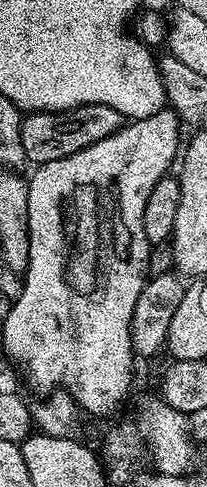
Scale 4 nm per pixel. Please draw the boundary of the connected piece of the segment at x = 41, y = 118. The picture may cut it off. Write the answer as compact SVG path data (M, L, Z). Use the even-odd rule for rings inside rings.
M89 103L83 107L73 107L70 111L35 111L27 114L22 120L20 142L24 153L31 164L37 165L48 161L60 161L60 157L72 157L72 153L80 153L100 141L115 135L124 126L124 117L116 109L99 103Z

